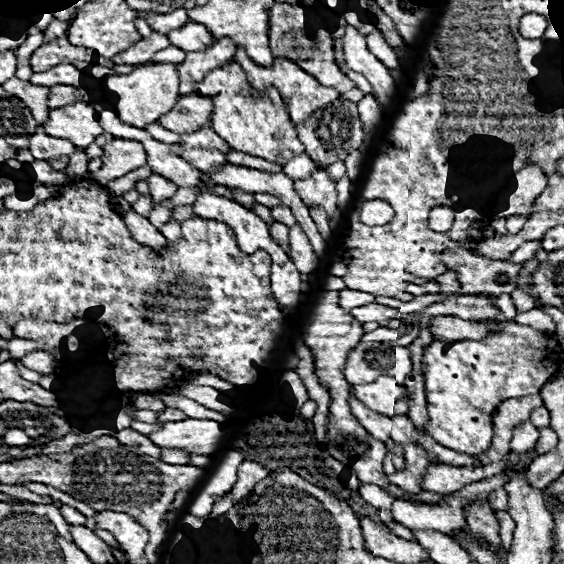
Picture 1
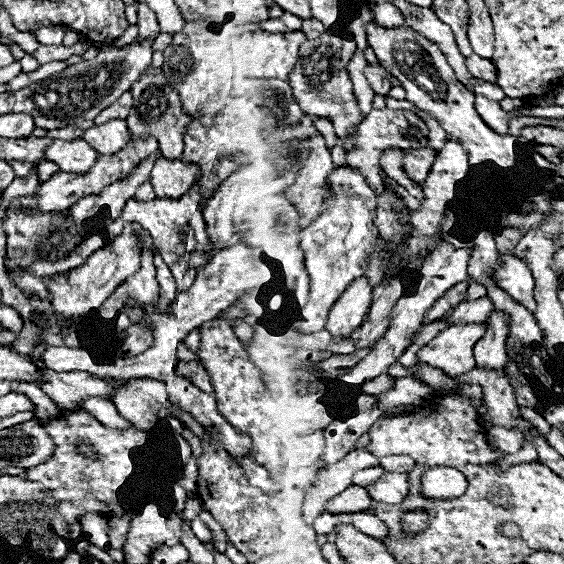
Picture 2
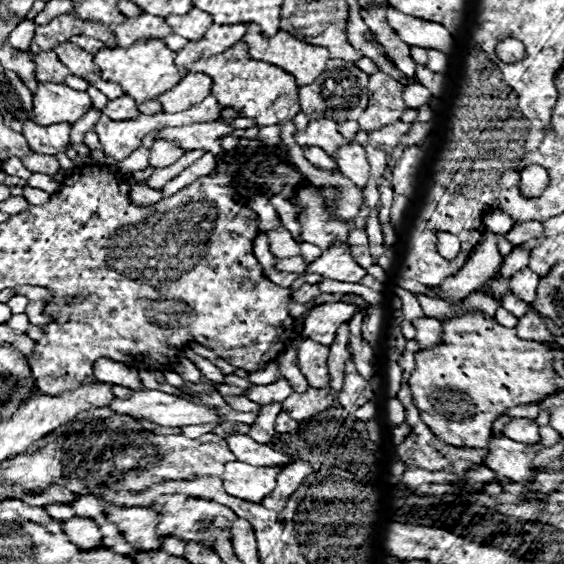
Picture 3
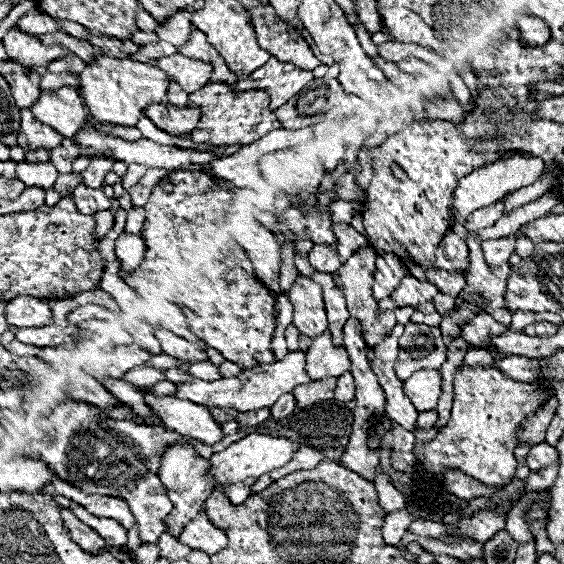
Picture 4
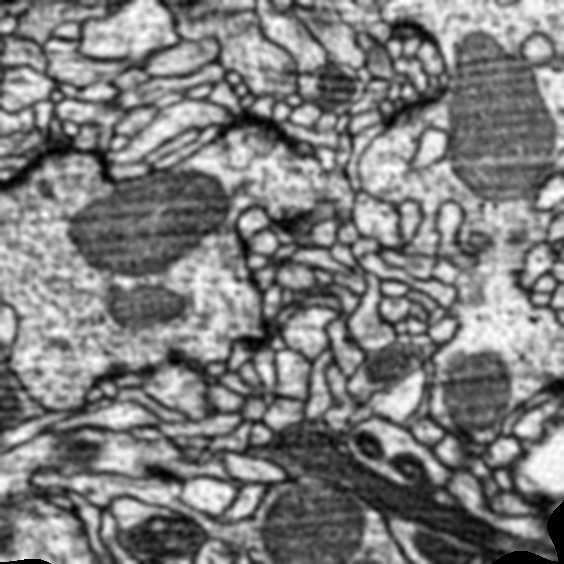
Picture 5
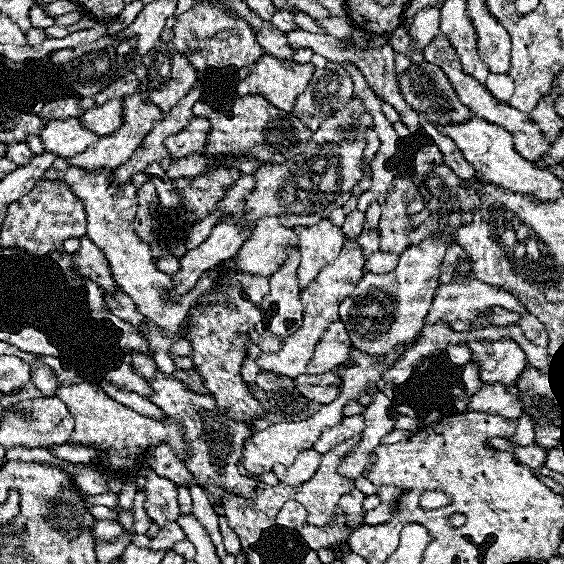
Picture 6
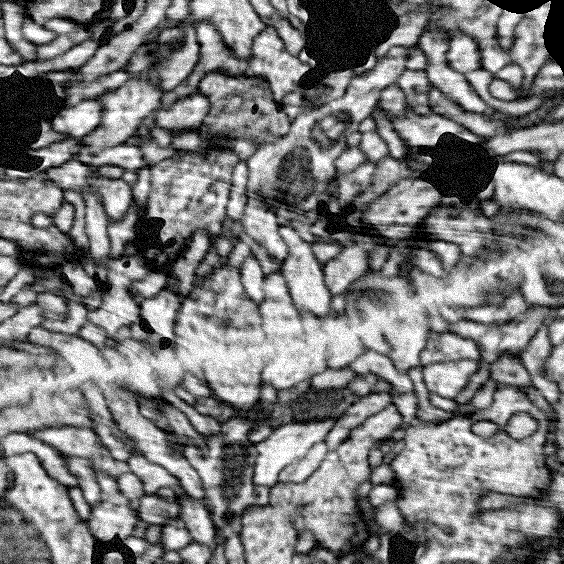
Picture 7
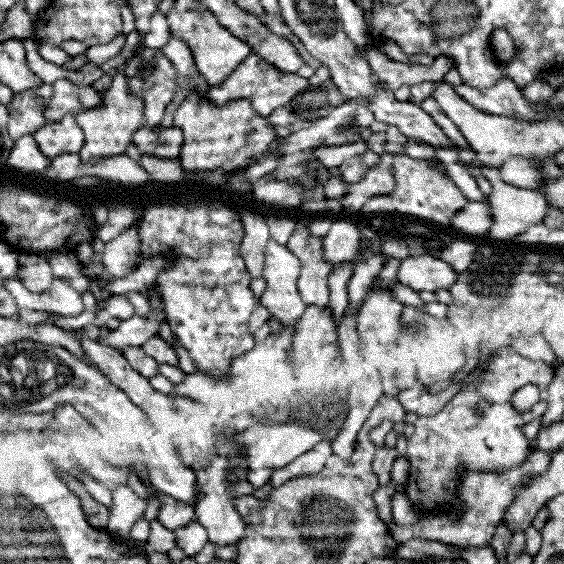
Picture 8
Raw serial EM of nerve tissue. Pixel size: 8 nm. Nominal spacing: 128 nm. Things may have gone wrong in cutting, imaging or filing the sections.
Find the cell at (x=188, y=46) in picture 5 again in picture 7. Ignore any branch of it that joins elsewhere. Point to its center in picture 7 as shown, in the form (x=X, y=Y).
(x=186, y=115)

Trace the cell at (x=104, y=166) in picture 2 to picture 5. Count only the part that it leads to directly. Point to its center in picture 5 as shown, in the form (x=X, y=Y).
(x=136, y=32)

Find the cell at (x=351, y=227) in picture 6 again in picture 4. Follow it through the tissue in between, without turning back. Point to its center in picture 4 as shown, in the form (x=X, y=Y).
(x=356, y=279)

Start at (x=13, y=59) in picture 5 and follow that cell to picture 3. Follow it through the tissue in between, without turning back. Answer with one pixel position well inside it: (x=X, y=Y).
(x=49, y=70)

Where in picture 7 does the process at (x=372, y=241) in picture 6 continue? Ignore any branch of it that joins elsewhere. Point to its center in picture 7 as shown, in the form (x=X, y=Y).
(x=345, y=268)

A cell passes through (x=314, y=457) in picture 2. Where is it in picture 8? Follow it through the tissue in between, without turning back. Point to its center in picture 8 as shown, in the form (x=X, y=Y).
(x=312, y=463)

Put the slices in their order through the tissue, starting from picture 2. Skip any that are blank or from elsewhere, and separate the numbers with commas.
2, 6, 7, 8, 4, 1, 3, 5

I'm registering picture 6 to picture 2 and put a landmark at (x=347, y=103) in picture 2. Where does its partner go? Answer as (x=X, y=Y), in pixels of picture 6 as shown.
(x=359, y=140)

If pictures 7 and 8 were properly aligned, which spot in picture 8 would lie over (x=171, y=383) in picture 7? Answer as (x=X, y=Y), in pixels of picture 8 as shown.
(x=151, y=367)

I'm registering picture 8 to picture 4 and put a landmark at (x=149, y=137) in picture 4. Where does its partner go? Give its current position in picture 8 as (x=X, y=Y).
(x=135, y=152)

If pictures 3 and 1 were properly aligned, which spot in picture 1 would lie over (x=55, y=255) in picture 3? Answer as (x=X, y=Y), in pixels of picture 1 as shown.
(x=45, y=274)

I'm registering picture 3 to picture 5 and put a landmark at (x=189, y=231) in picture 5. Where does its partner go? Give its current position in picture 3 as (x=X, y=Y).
(x=203, y=243)

